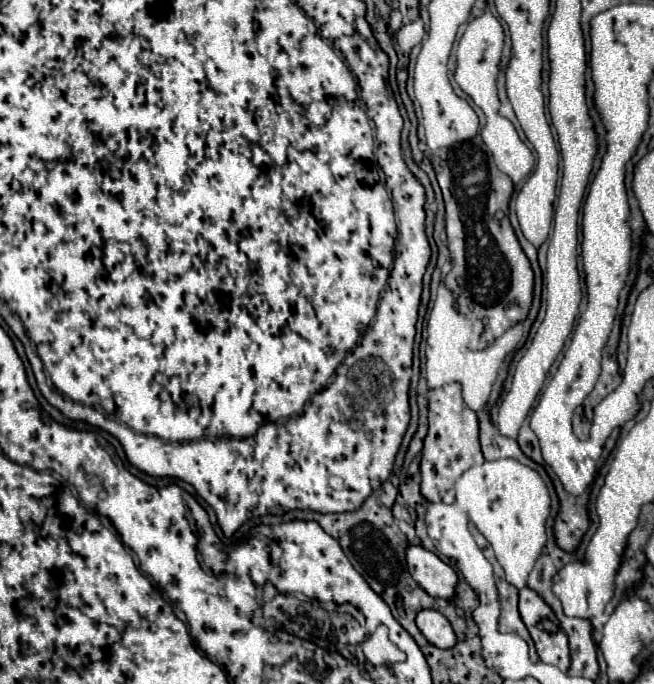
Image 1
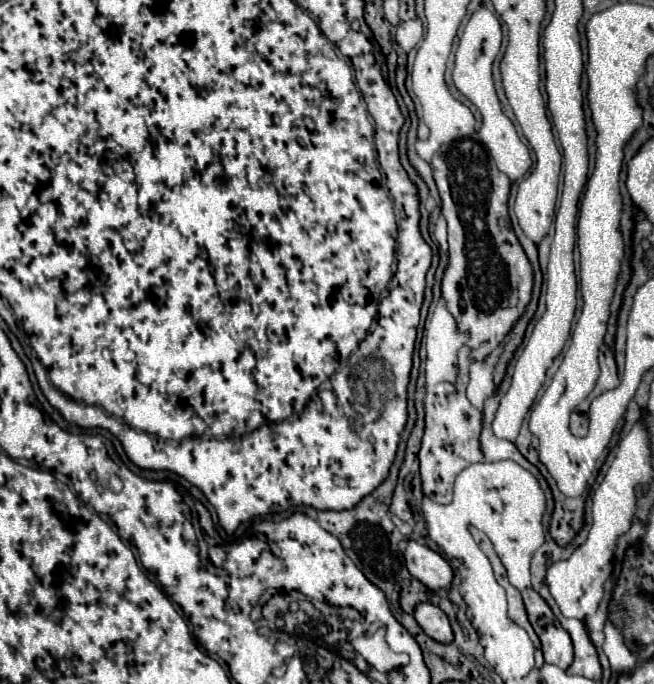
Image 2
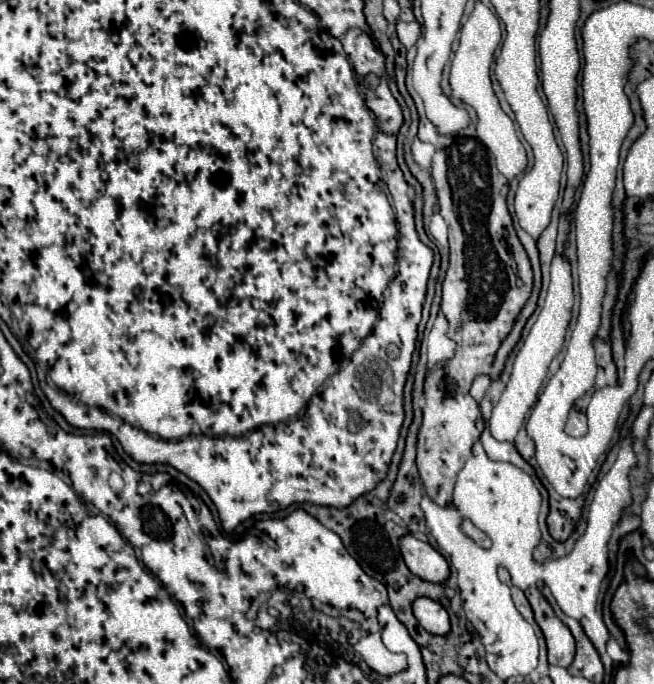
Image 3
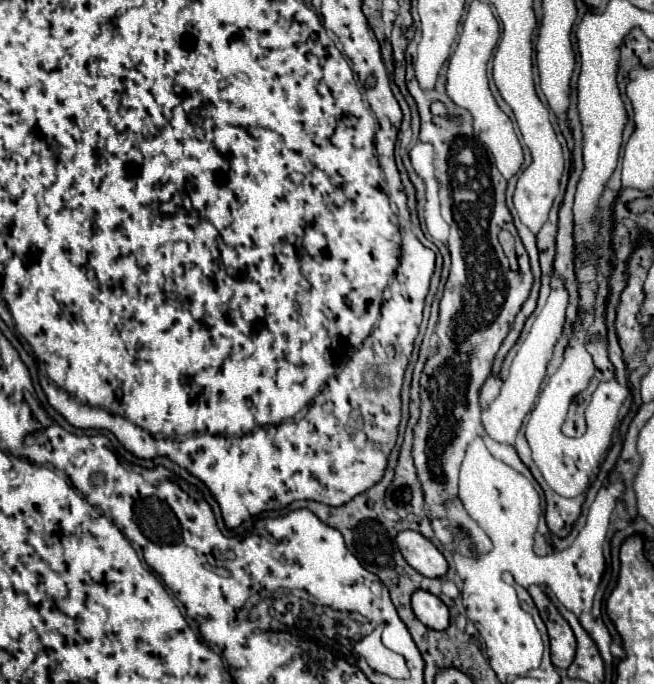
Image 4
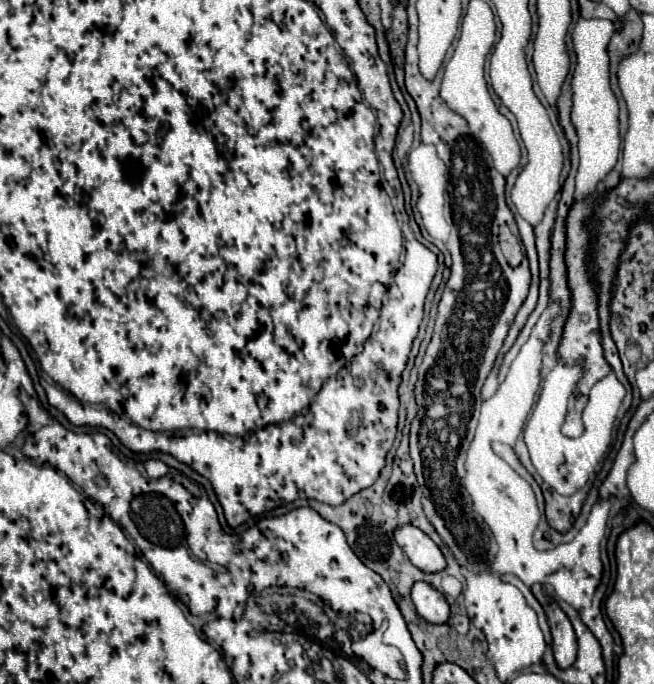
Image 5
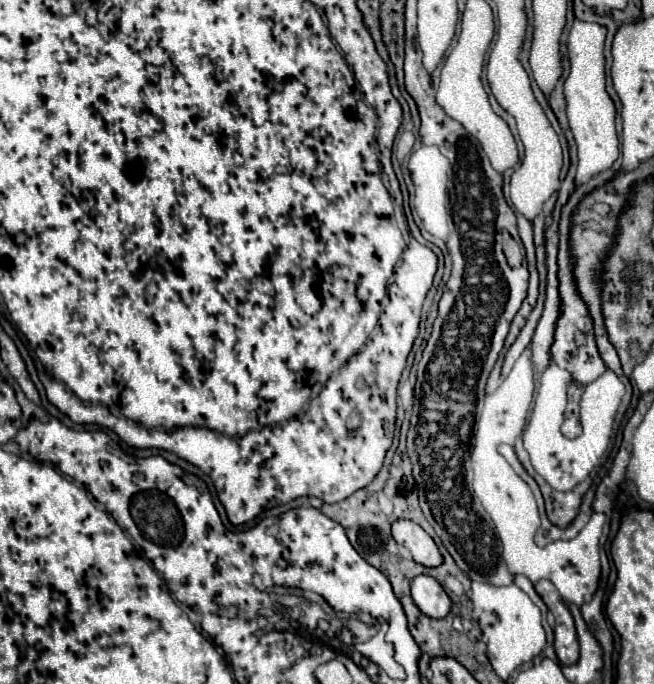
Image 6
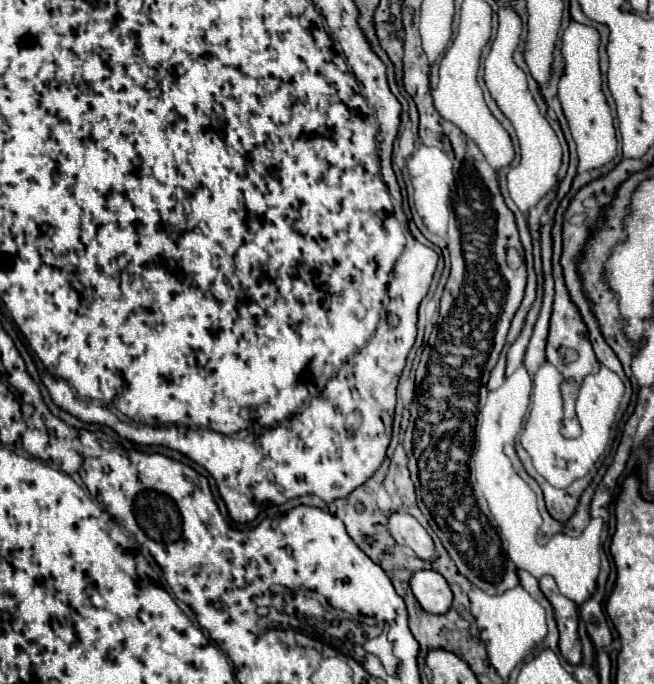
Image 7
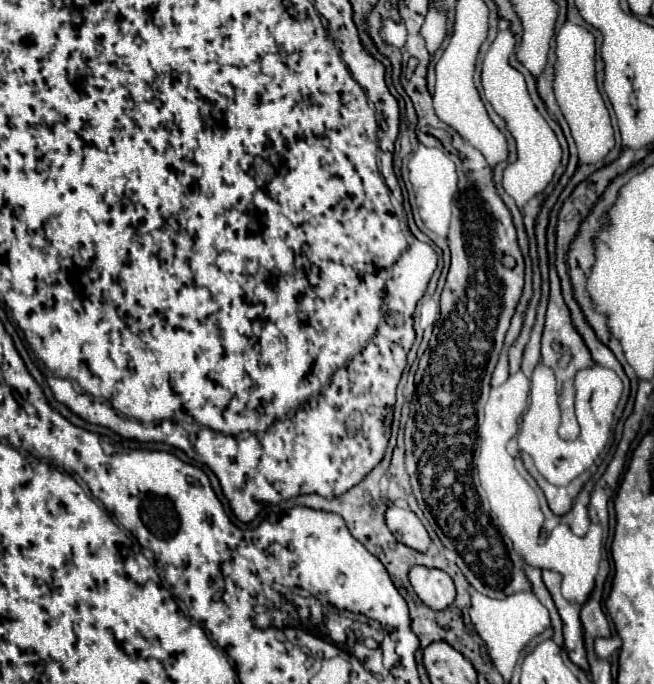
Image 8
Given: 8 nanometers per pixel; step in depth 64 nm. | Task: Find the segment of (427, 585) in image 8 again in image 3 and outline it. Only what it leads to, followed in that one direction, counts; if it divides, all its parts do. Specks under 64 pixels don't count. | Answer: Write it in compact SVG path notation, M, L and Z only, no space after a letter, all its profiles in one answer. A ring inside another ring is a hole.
M420 598L414 602L414 616L422 624L422 628L436 636L446 636L450 632L448 612L430 598Z

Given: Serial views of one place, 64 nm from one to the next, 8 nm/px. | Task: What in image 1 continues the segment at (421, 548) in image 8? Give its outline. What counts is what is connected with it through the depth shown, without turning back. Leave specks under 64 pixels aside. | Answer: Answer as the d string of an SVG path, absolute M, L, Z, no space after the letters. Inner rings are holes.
M410 546L406 552L408 572L424 592L432 598L452 600L456 596L458 576L456 572L444 564L434 552L424 550L422 546Z

